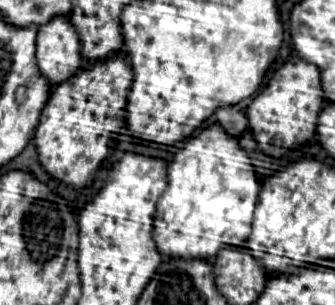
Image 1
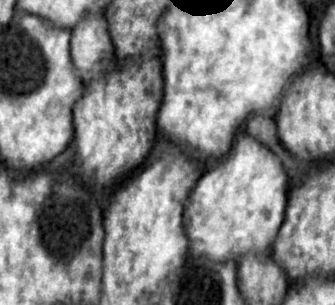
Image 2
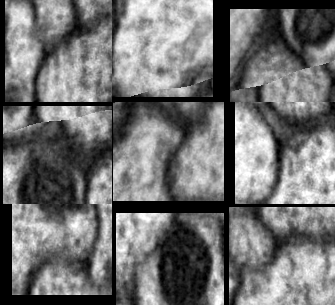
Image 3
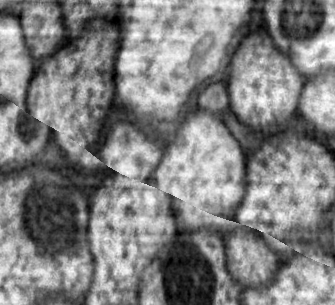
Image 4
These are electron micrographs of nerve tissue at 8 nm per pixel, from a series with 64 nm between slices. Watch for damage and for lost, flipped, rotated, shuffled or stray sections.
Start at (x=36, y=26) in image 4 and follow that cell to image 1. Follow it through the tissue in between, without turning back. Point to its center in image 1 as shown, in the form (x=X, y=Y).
(x=59, y=47)

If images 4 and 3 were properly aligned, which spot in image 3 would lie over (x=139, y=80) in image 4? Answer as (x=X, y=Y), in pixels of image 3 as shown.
(x=134, y=60)

